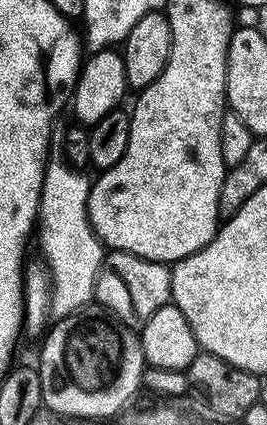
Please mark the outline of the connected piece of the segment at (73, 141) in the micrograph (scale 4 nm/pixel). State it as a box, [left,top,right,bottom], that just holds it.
[62,48,131,170]

